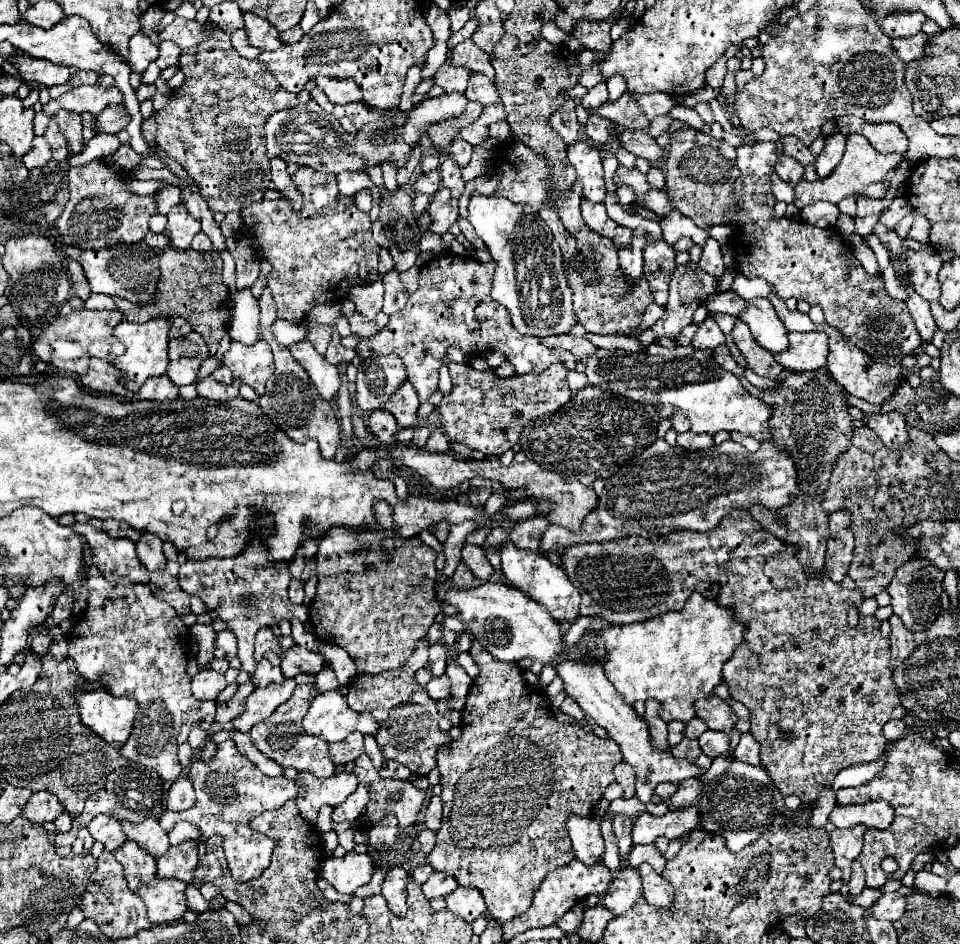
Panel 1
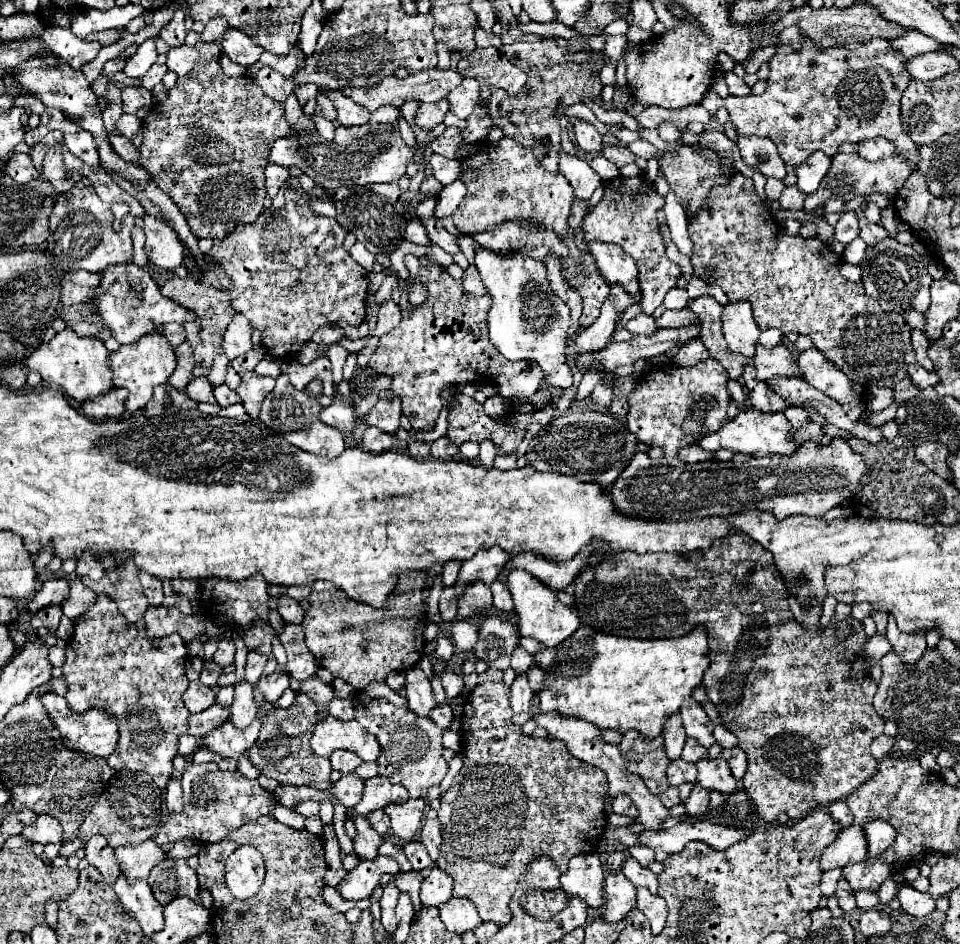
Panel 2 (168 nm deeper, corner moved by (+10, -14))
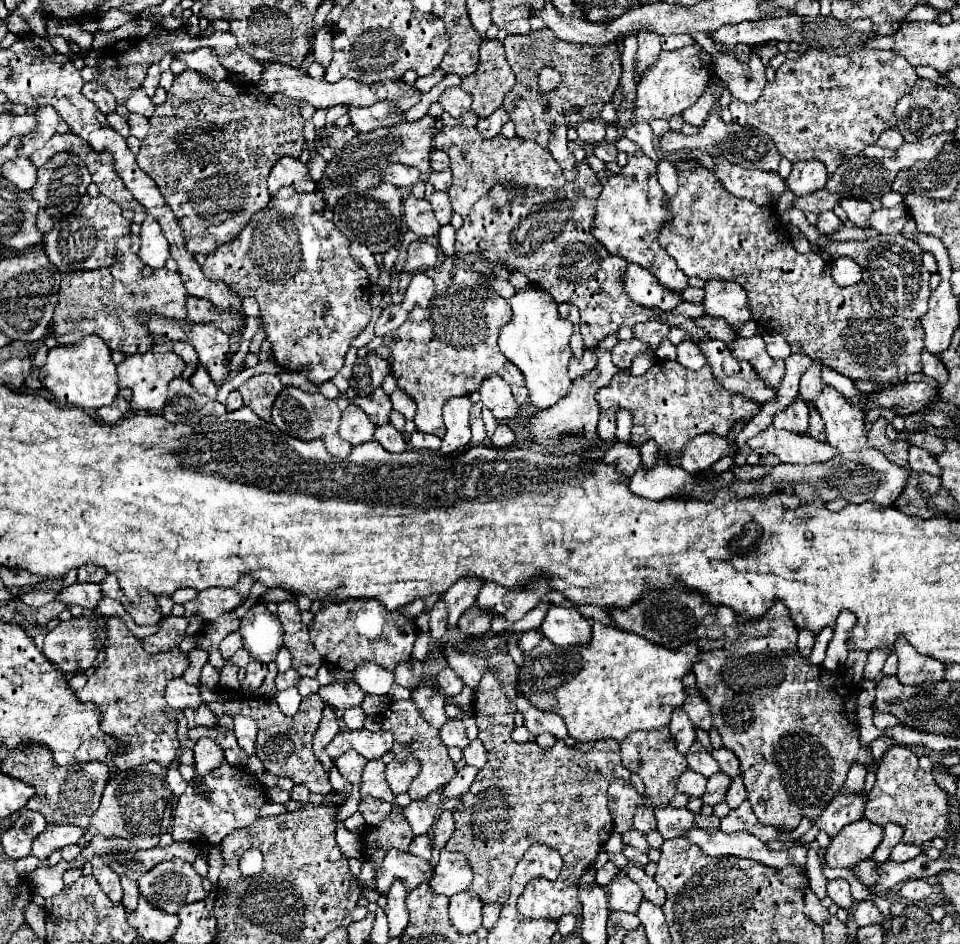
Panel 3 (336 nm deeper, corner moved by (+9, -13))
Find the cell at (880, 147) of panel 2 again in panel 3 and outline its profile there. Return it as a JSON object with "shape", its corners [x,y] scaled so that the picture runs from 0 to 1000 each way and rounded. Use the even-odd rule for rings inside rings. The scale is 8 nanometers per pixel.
{"shape":[[[932,135],[922,137],[922,139],[918,141],[916,149],[914,149],[914,154],[916,154],[916,156],[920,156],[920,158],[936,158],[941,151],[943,151],[943,149],[941,149],[939,141],[936,141]]]}

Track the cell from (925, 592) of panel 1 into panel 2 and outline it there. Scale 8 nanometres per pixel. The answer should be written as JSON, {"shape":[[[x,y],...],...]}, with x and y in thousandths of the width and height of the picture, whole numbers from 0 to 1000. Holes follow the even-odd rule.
{"shape":[[[925,653],[925,665],[923,665],[923,676],[927,678],[931,691],[938,695],[940,701],[954,701],[963,689],[965,689],[965,678],[963,678],[963,669],[938,669],[933,663],[933,657],[929,653]]]}

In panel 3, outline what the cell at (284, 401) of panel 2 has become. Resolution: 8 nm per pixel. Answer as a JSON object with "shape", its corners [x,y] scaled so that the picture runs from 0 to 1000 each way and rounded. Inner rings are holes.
{"shape":[[[299,410],[291,416],[291,421],[284,429],[284,448],[295,459],[309,463],[309,465],[316,465],[316,467],[334,465],[347,484],[359,486],[366,480],[366,471],[353,463],[353,446],[355,446],[355,433],[351,431],[349,423],[341,423],[332,414],[330,416],[318,416],[309,410]]]}

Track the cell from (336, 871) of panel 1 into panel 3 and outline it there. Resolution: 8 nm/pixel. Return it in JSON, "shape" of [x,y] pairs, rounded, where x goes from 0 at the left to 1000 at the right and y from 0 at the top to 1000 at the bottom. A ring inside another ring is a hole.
{"shape":[[[407,899],[403,904],[397,921],[393,921],[391,927],[395,946],[403,946],[411,931],[418,931],[424,944],[430,944],[439,935],[447,935],[449,929],[451,929],[451,916],[447,912],[432,908],[428,904],[418,904],[414,899]]]}

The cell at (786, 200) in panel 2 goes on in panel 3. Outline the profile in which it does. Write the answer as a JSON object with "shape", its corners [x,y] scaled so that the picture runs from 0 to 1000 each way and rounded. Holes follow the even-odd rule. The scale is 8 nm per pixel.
{"shape":[[[855,200],[855,204],[845,204],[843,209],[832,209],[828,211],[828,219],[834,221],[836,226],[857,226],[857,224],[868,224],[870,217],[874,215],[872,204],[864,204],[861,200]]]}

